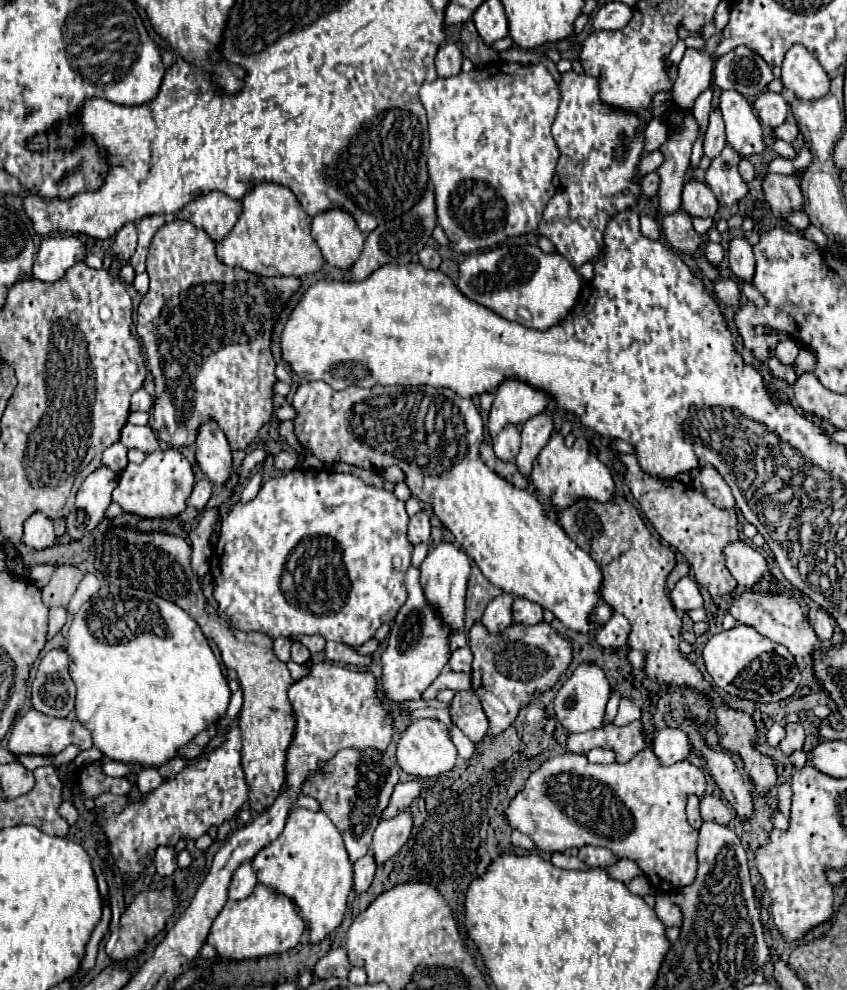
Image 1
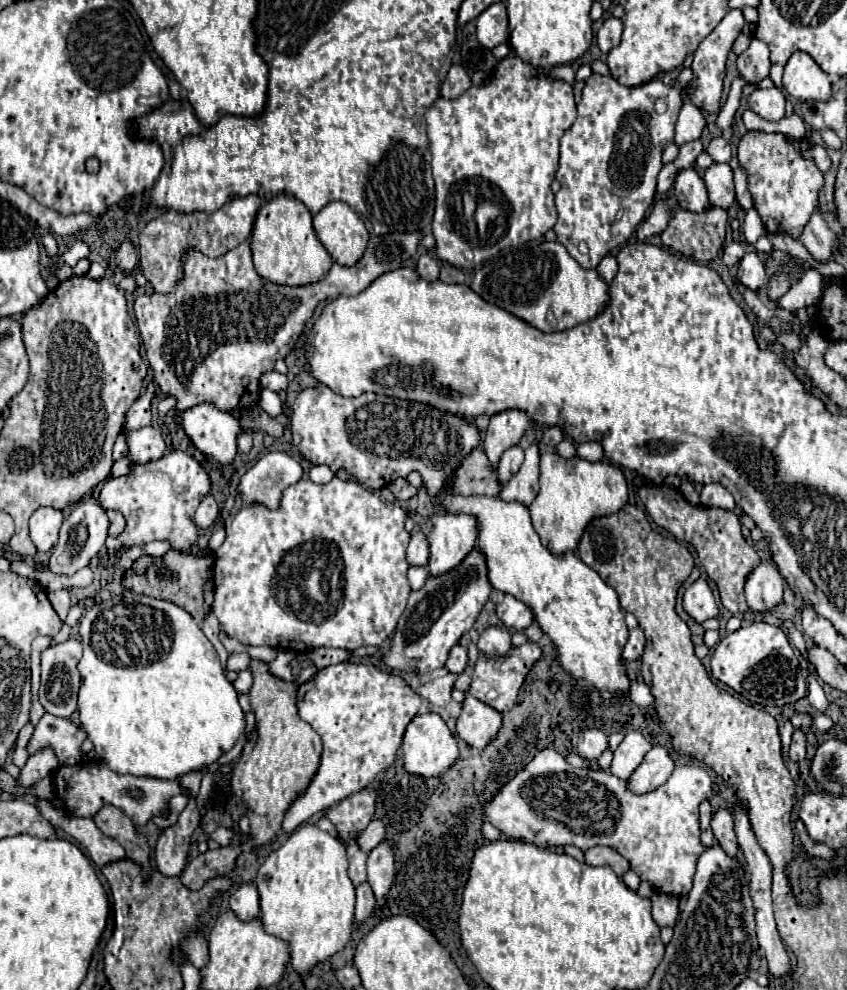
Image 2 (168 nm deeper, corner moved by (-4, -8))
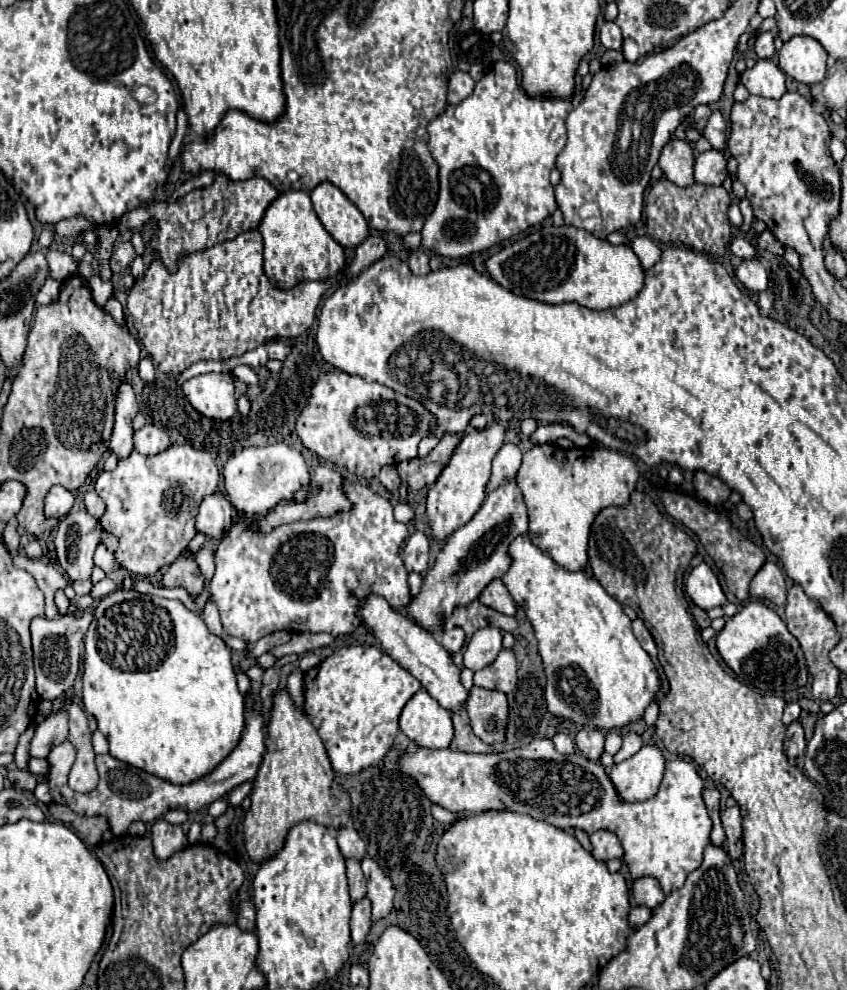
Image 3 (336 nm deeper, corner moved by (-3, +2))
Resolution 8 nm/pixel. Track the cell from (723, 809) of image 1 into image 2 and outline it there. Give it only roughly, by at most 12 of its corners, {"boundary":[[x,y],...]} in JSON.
{"boundary":[[717,810],[711,828],[719,846],[729,856],[739,850],[733,814]]}

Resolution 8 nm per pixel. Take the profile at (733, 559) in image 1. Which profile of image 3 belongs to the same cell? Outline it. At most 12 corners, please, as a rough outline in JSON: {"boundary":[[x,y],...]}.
{"boundary":[[766,562],[750,582],[750,598],[786,602],[786,580]]}

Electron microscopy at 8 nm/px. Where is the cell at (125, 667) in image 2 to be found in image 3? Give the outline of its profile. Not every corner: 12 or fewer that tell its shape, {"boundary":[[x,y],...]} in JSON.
{"boundary":[[116,590],[84,638],[110,756],[172,784],[244,730],[226,644]]}

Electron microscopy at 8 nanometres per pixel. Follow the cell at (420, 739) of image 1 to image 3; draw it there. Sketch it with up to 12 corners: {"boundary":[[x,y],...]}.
{"boundary":[[426,690],[408,700],[400,730],[420,748],[448,748],[450,712]]}

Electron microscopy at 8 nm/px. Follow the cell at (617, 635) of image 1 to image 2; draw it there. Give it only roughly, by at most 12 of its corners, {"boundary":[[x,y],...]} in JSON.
{"boundary":[[633,628],[623,650],[629,662],[639,660],[645,648],[641,628]]}

